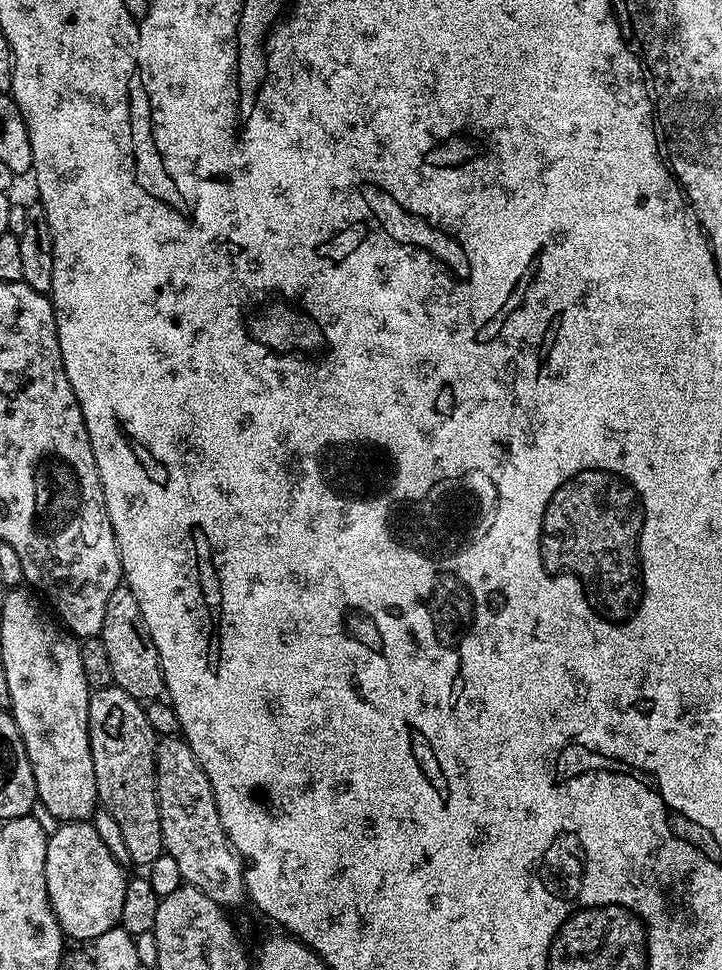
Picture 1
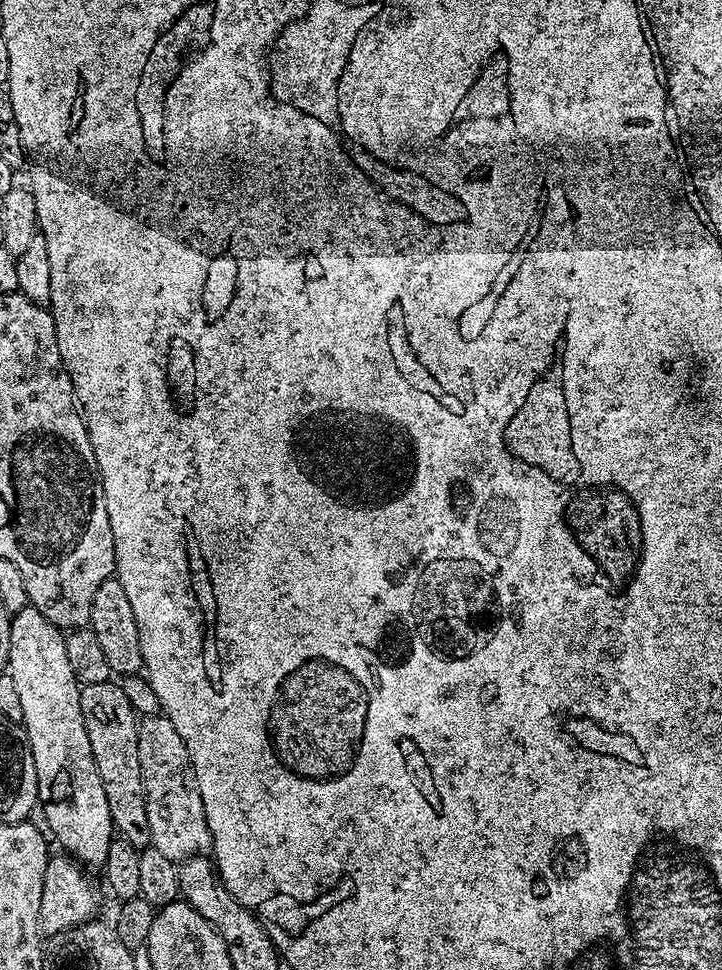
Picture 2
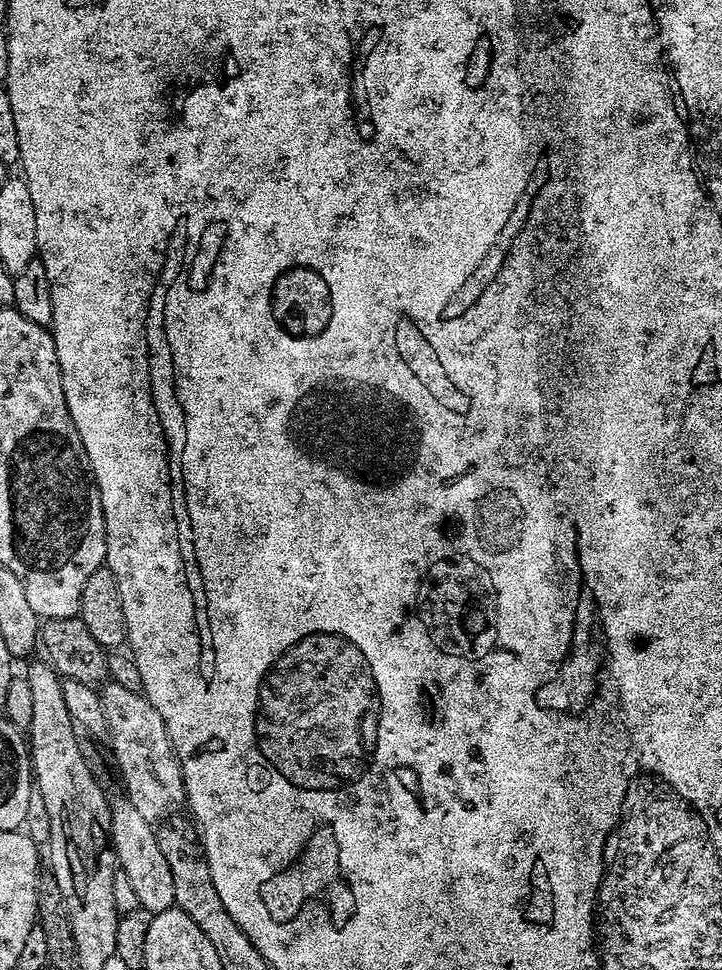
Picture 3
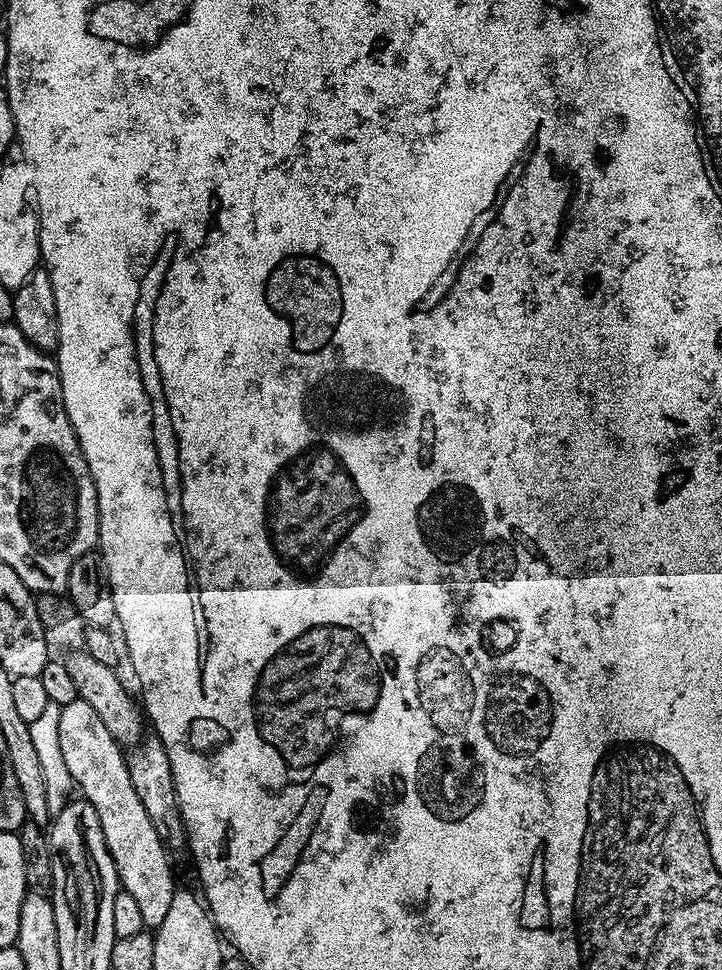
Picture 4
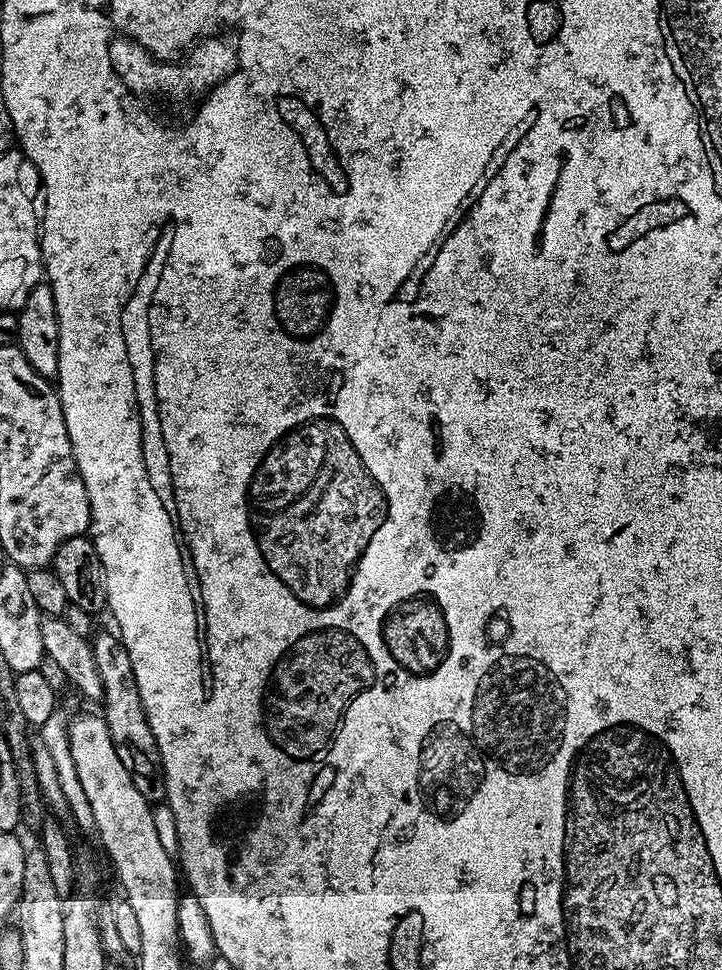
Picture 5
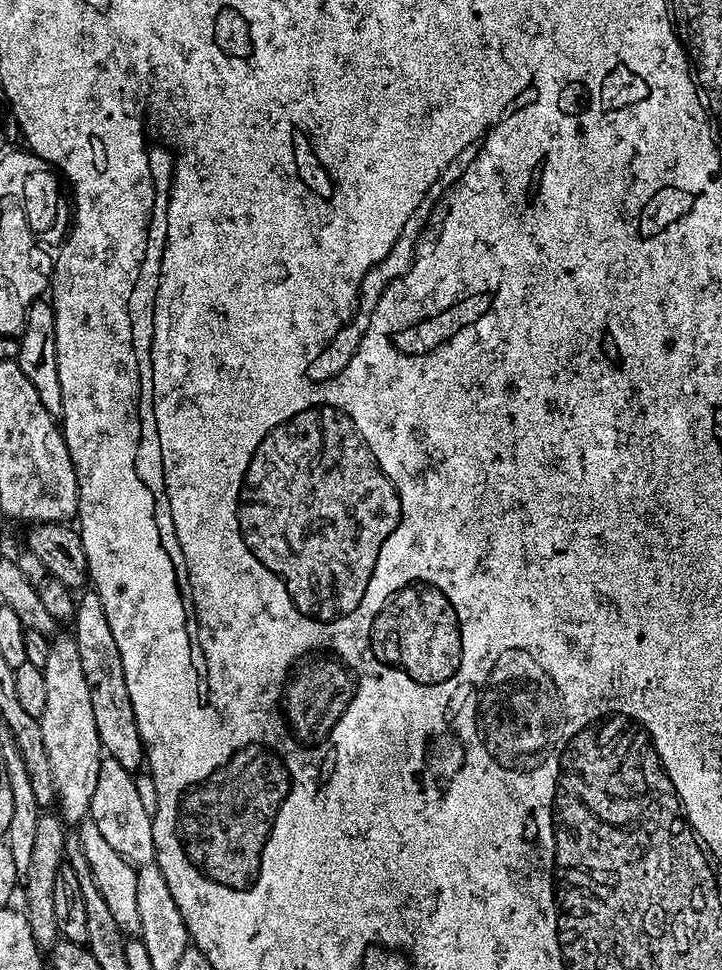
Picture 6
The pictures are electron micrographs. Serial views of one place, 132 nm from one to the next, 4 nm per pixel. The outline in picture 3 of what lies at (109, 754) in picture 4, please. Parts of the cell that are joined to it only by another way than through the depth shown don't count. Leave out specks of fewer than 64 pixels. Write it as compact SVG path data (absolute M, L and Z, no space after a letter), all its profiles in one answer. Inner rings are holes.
M127 795L112 796L110 811L112 827L110 829L110 843L112 851L116 853L119 871L126 874L137 895L139 907L153 914L164 912L175 905L174 877L170 874L170 865L166 862L161 848L158 847L156 828L134 810L134 802L128 800Z

